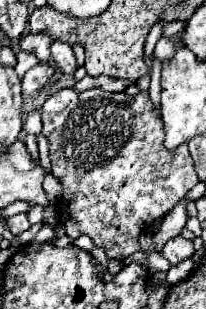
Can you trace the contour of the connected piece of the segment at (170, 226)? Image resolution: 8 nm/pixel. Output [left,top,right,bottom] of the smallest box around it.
[155,199,189,251]

